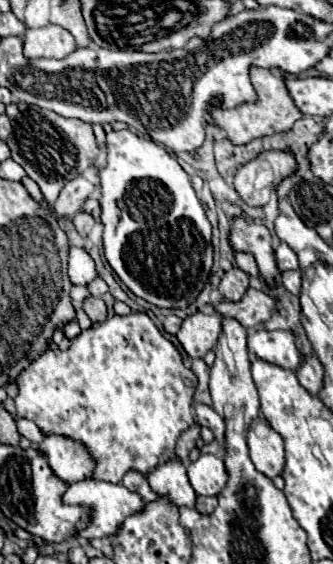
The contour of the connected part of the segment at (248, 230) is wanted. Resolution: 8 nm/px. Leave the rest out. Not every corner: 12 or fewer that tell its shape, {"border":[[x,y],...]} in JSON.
{"border":[[256,219],[230,227],[234,251],[256,257],[260,273],[274,285],[278,267],[268,229]]}

